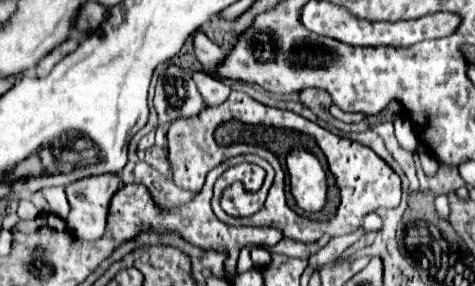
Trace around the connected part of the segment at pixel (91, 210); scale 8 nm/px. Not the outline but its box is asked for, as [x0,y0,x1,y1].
[65,175,119,239]

